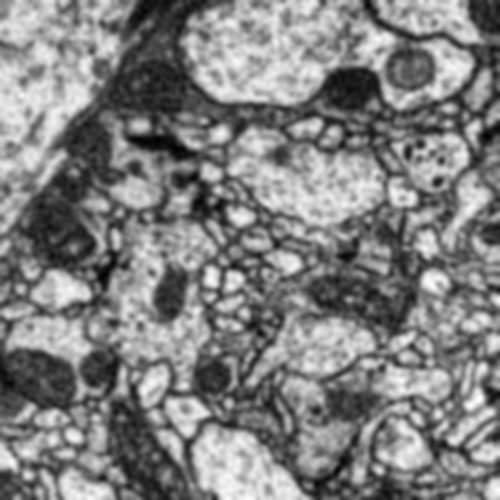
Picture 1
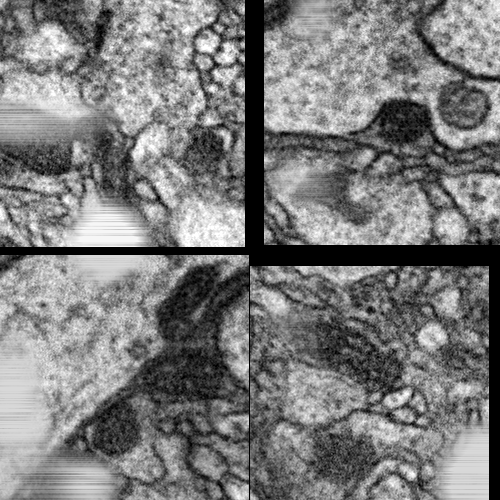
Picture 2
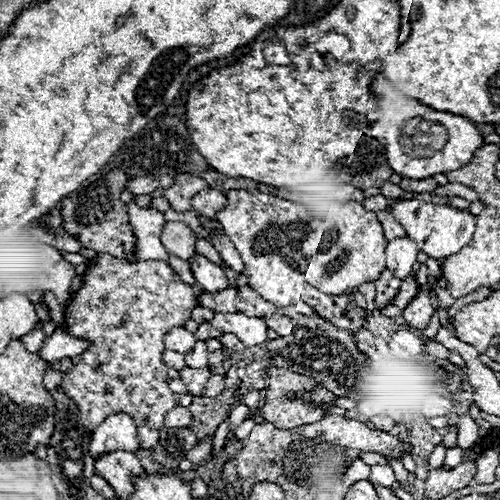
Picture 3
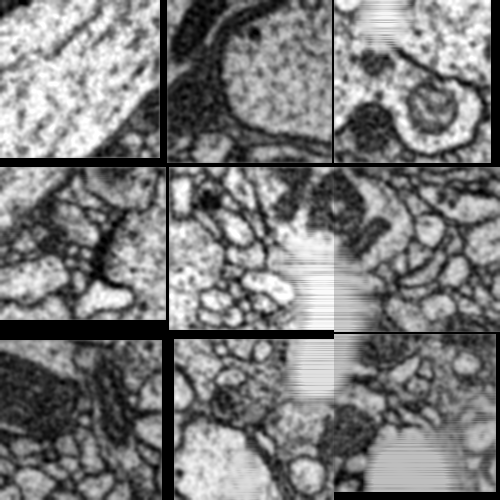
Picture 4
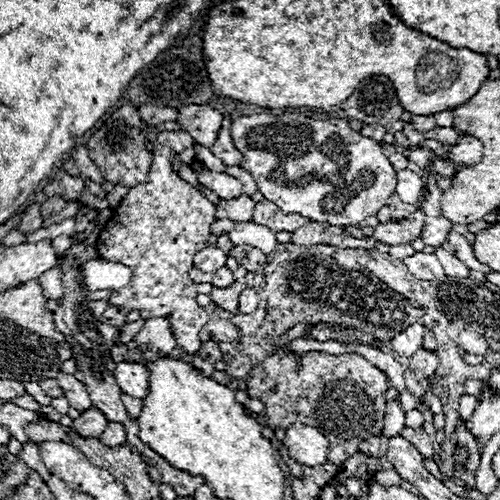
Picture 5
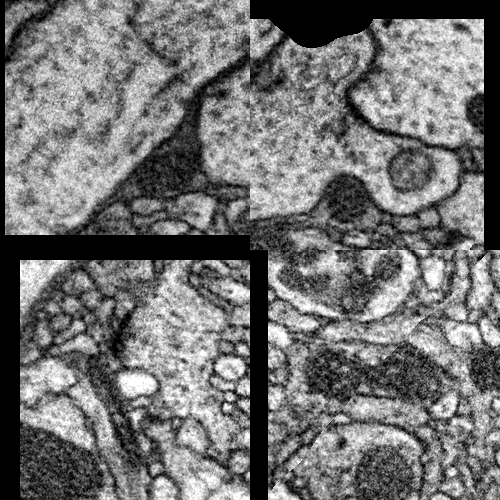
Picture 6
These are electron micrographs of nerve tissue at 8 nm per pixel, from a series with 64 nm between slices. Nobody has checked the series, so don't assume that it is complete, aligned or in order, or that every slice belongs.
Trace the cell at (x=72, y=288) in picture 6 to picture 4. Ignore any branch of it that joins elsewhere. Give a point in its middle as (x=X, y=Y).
(x=73, y=192)

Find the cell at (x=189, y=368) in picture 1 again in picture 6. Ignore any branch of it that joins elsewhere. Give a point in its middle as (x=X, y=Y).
(x=175, y=334)

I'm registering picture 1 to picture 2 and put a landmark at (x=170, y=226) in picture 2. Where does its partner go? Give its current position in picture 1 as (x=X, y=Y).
(x=181, y=450)

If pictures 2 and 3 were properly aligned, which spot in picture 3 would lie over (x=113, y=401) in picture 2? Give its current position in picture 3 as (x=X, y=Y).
(x=93, y=175)

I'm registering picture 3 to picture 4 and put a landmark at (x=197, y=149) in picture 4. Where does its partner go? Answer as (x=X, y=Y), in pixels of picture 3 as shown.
(x=168, y=189)

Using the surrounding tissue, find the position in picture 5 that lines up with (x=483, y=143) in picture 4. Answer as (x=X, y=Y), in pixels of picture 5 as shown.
(x=482, y=107)

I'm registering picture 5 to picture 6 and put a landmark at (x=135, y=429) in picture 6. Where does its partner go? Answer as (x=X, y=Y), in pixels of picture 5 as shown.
(x=97, y=318)

